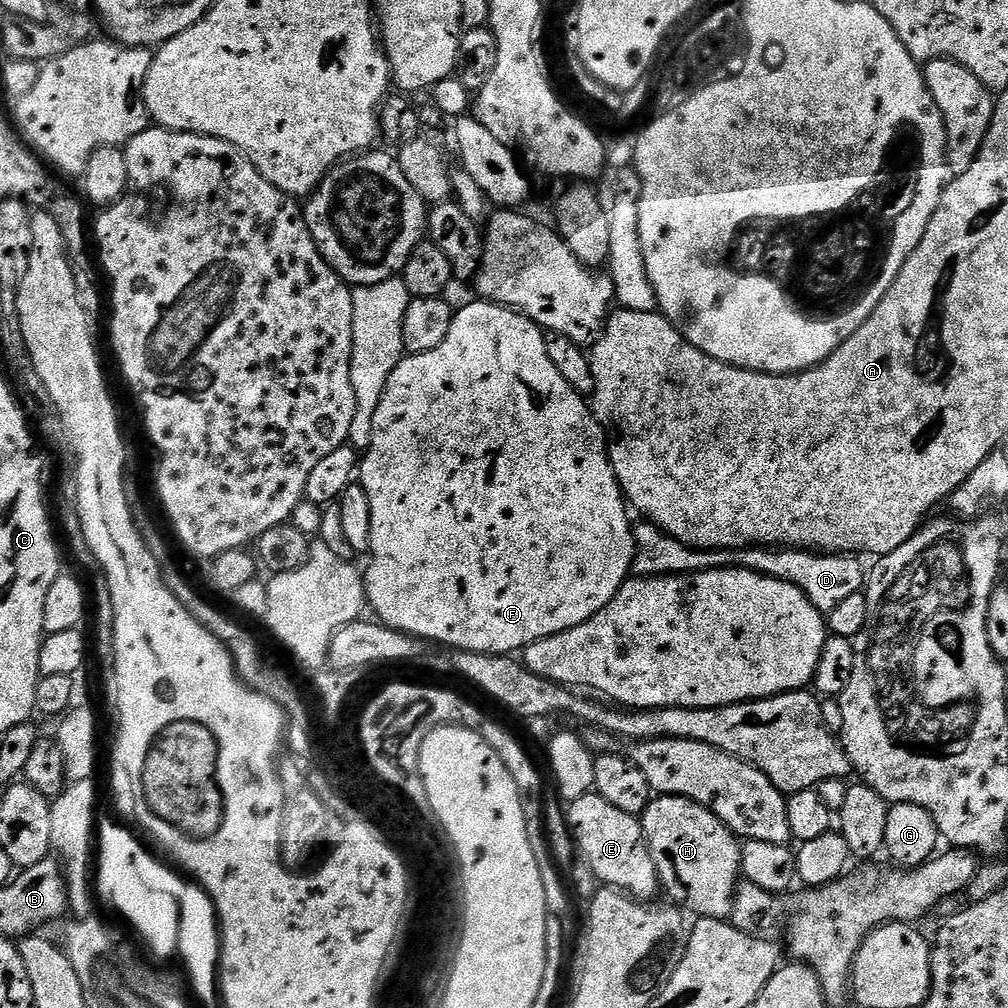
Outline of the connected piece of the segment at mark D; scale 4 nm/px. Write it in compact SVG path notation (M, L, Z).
M647 522L633 527L636 555L632 557L632 572L637 576L692 575L716 568L746 568L764 576L776 577L780 581L798 586L810 598L816 609L830 613L843 599L863 591L866 584L866 570L857 557L848 554L815 554L808 550L775 550L762 546L747 549L703 549L688 548L659 527Z

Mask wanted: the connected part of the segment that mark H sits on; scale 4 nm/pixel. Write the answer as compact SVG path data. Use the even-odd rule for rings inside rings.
M657 795L645 810L642 817L644 826L644 838L648 841L648 849L654 858L654 866L656 867L656 876L660 879L660 887L666 893L669 892L671 899L675 901L681 909L687 910L689 913L697 912L697 917L705 920L728 920L732 915L732 900L736 897L736 886L741 879L742 873L740 870L740 850L742 847L741 841L733 834L728 827L719 820L714 813L706 810L701 804L696 804L693 800L687 800L685 796L661 796Z

